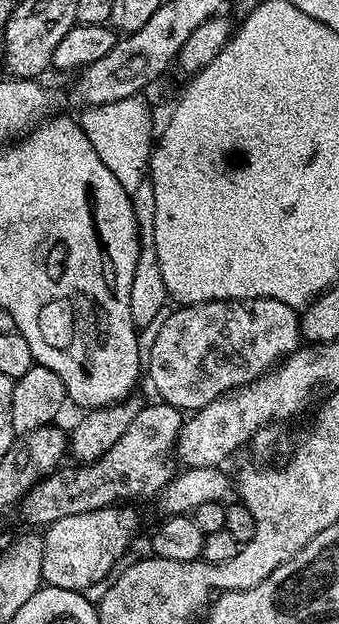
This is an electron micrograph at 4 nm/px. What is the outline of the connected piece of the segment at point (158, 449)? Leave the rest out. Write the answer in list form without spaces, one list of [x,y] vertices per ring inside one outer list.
[[[160,401],[144,404],[143,409],[137,411],[137,419],[133,419],[133,423],[129,423],[129,427],[125,427],[125,435],[121,435],[121,439],[117,439],[117,443],[113,443],[113,447],[109,447],[109,451],[105,451],[105,455],[101,455],[96,461],[88,461],[75,467],[79,469],[60,467],[54,473],[42,477],[27,492],[27,496],[18,502],[17,510],[19,509],[20,515],[31,524],[28,526],[46,527],[57,519],[65,519],[65,515],[81,515],[89,511],[107,509],[111,505],[120,503],[135,503],[131,501],[139,501],[142,497],[158,496],[175,475],[174,462],[171,463],[169,459],[171,460],[174,452],[175,441],[179,437],[182,422],[182,410],[174,408],[172,405]]]

